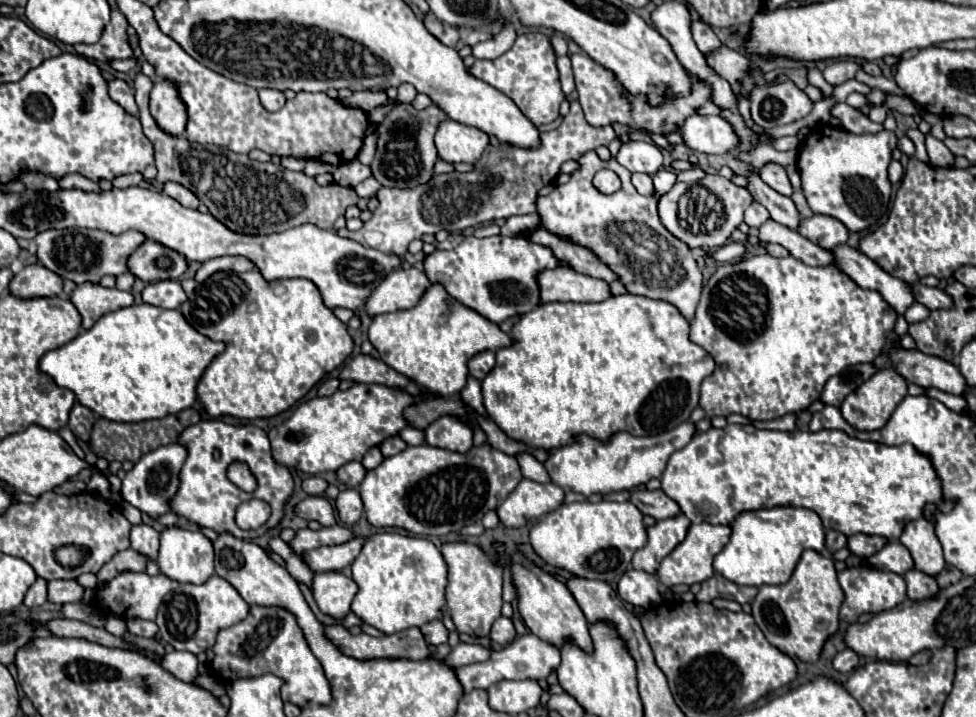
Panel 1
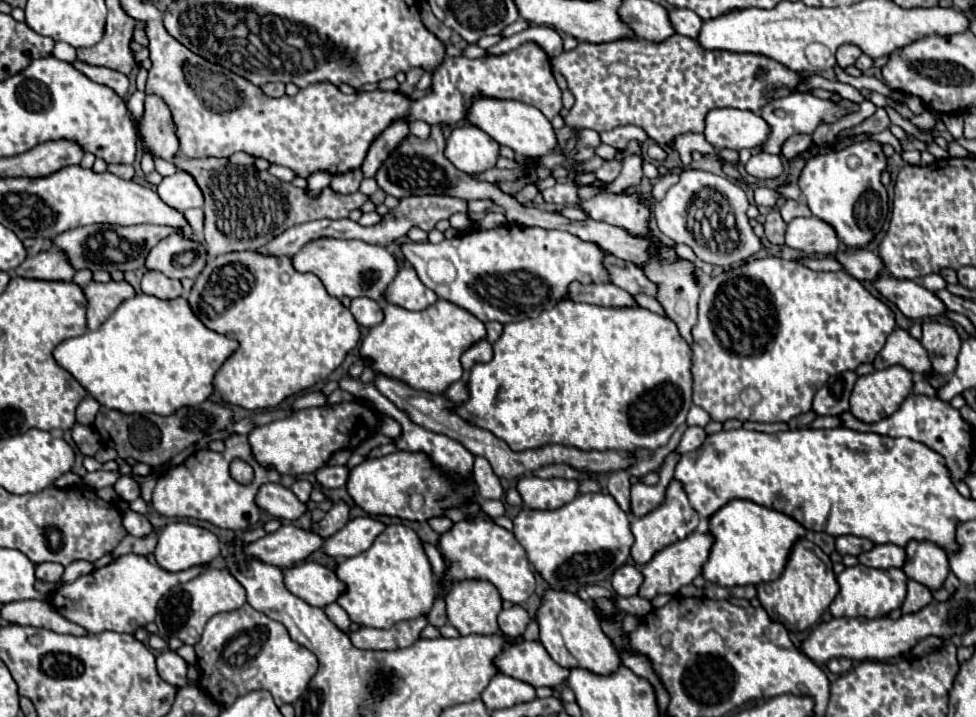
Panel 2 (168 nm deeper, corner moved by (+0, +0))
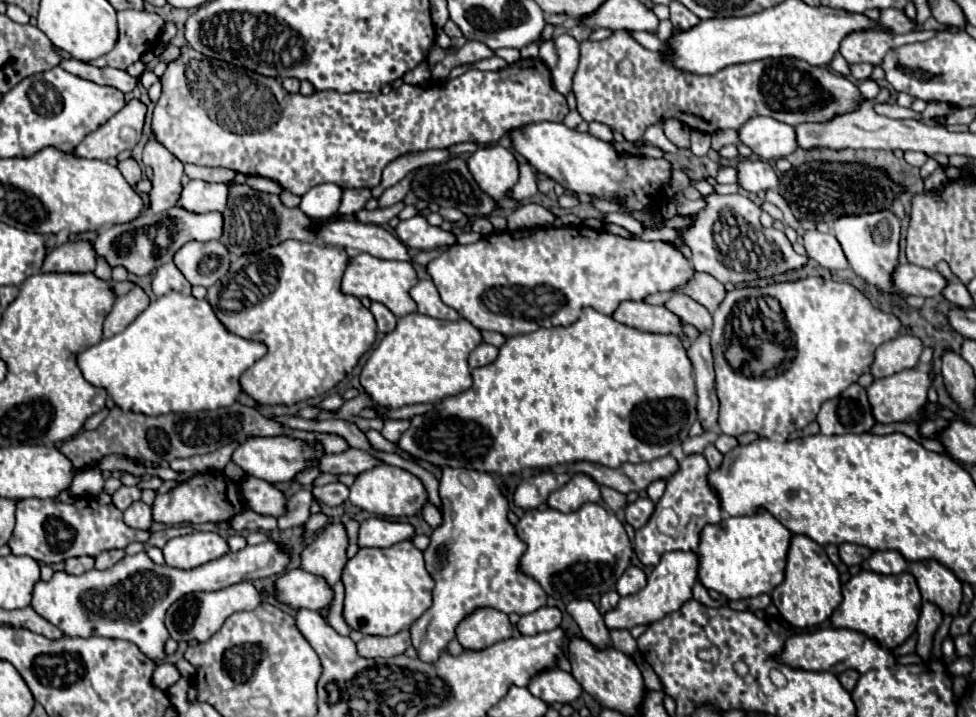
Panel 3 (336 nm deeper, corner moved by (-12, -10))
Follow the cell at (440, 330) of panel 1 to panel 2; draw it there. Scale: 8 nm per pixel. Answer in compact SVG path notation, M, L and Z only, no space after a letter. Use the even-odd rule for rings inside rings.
M438 300L426 310L408 312L402 310L398 314L396 304L384 306L384 320L370 328L368 336L360 344L360 358L364 366L370 366L376 374L400 380L414 390L424 390L432 394L444 394L444 390L460 380L462 352L486 338L484 324L468 314L468 310L448 302Z

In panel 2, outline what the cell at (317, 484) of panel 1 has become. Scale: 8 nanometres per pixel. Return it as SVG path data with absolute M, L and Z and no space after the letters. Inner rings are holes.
M296 480L296 482L292 484L290 490L296 494L296 498L298 498L300 502L308 504L308 500L310 500L310 492L312 492L312 484L310 484L308 480Z

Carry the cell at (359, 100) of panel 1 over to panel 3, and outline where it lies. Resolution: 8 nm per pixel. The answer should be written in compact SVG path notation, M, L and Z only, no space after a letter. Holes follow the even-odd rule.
M422 62L420 66L416 66L414 70L410 70L410 72L406 72L406 74L402 76L402 80L404 80L406 84L422 84L422 82L428 80L428 78L430 78L430 70L428 70L426 62Z

